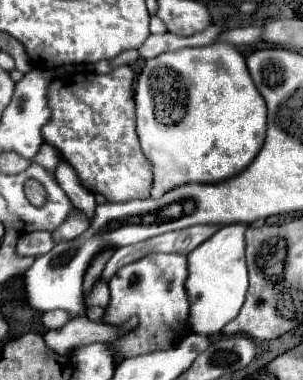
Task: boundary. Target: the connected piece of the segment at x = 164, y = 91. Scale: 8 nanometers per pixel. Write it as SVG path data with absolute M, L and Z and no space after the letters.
M215 41L205 47L185 47L147 59L137 79L135 103L140 146L155 173L153 199L185 183L219 183L233 177L233 173L241 173L257 157L265 141L265 101L247 71L243 55L227 41Z

